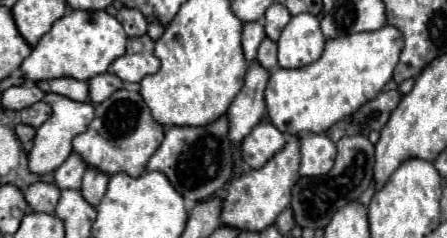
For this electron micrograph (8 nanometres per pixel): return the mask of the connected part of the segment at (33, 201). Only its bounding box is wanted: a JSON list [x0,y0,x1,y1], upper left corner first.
[25,182,61,214]

